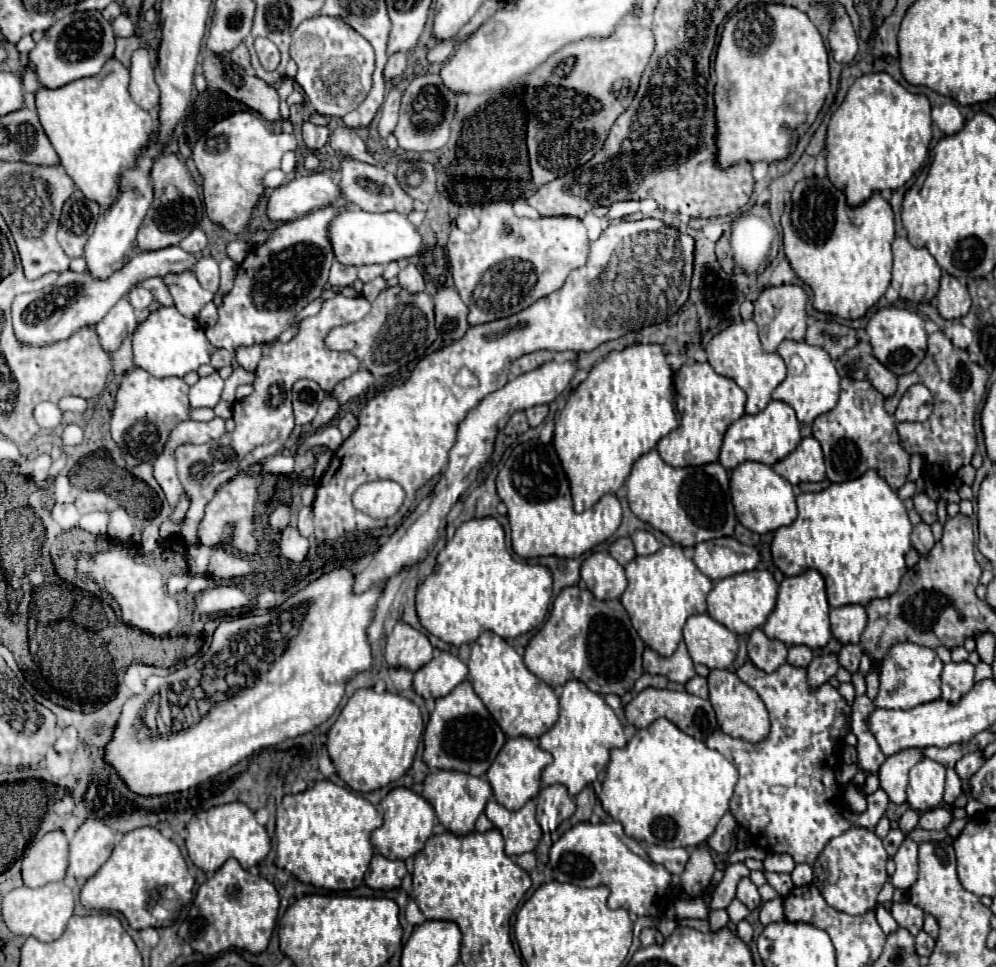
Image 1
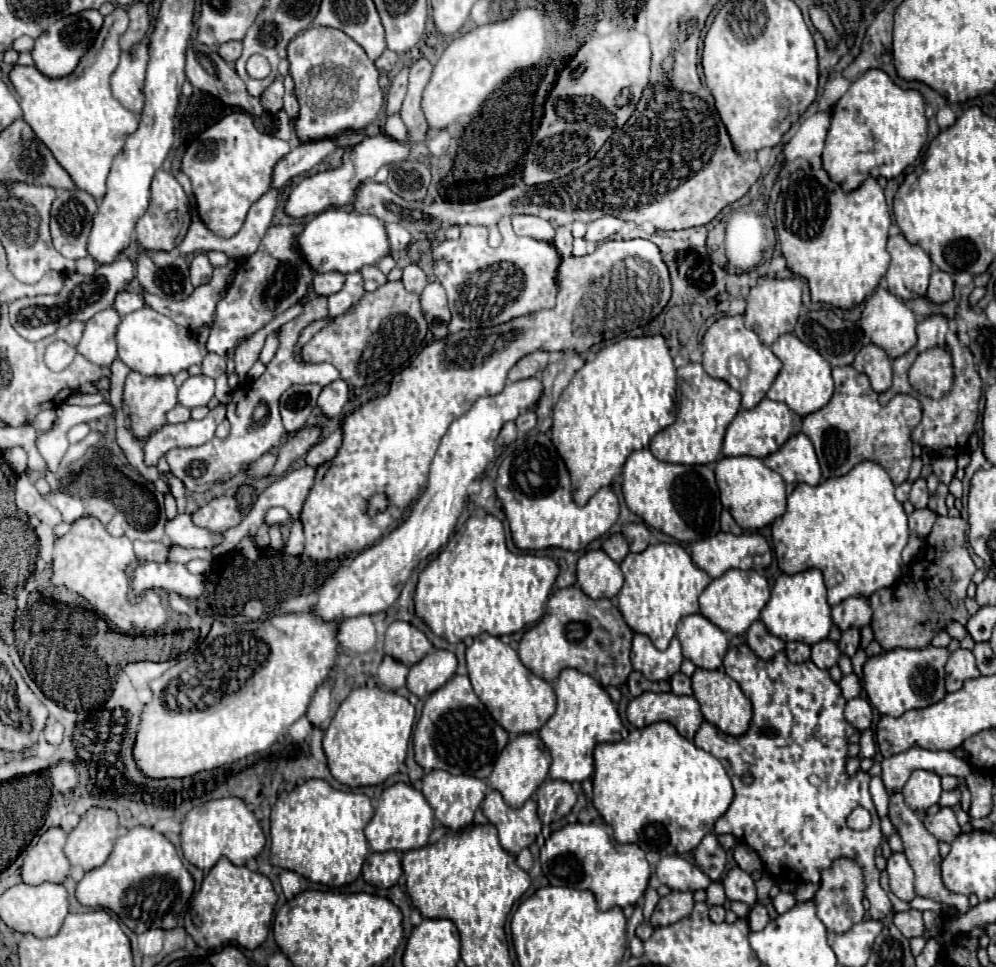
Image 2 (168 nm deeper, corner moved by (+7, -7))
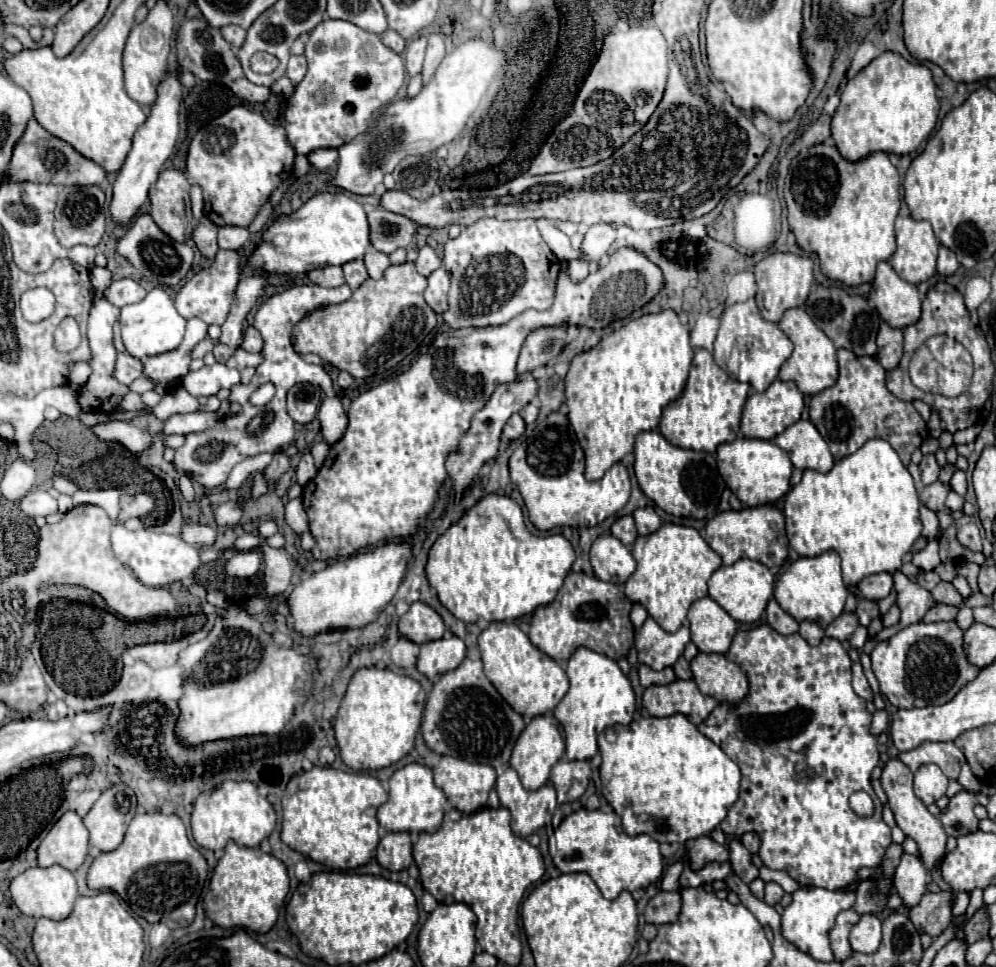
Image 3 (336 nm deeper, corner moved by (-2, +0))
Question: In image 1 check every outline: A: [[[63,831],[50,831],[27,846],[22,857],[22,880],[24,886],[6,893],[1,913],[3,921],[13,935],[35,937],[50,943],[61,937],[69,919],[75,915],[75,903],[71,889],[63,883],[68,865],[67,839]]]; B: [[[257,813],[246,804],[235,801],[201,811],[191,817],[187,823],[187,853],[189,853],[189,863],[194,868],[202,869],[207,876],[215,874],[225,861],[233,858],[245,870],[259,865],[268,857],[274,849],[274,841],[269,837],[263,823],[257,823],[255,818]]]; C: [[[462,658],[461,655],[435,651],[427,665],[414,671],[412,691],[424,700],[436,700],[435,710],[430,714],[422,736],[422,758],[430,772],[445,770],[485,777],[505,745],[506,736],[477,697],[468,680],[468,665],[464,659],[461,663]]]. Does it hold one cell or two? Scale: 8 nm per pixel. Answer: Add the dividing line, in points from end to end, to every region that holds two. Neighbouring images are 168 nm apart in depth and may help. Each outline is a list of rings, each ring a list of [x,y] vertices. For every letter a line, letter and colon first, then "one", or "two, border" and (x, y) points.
A: two, border (62, 881), (51, 881), (38, 887), (24, 886)
B: one
C: two, border (467, 680), (463, 680), (447, 694), (440, 696), (436, 700)

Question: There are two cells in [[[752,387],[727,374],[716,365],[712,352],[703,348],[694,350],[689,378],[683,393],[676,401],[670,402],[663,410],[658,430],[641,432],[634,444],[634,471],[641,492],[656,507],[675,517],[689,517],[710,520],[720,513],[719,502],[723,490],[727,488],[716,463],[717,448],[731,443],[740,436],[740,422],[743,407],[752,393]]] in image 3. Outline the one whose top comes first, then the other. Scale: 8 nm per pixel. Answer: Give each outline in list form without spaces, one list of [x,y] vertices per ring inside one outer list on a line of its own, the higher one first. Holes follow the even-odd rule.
[[[703,348],[694,350],[685,389],[663,410],[658,431],[675,447],[715,455],[719,446],[740,436],[743,407],[752,391],[748,383],[736,380],[733,373],[727,374],[716,365],[712,352]]]
[[[658,430],[641,432],[634,444],[634,471],[641,492],[656,507],[675,517],[710,520],[720,513],[719,502],[727,488],[718,471],[716,456],[675,447]]]

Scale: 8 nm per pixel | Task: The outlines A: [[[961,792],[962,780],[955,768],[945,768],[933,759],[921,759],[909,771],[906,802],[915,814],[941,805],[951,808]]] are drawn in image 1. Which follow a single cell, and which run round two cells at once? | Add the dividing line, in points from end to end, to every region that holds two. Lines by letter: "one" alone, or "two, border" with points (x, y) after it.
A: two, border (946, 768), (944, 786), (943, 804)

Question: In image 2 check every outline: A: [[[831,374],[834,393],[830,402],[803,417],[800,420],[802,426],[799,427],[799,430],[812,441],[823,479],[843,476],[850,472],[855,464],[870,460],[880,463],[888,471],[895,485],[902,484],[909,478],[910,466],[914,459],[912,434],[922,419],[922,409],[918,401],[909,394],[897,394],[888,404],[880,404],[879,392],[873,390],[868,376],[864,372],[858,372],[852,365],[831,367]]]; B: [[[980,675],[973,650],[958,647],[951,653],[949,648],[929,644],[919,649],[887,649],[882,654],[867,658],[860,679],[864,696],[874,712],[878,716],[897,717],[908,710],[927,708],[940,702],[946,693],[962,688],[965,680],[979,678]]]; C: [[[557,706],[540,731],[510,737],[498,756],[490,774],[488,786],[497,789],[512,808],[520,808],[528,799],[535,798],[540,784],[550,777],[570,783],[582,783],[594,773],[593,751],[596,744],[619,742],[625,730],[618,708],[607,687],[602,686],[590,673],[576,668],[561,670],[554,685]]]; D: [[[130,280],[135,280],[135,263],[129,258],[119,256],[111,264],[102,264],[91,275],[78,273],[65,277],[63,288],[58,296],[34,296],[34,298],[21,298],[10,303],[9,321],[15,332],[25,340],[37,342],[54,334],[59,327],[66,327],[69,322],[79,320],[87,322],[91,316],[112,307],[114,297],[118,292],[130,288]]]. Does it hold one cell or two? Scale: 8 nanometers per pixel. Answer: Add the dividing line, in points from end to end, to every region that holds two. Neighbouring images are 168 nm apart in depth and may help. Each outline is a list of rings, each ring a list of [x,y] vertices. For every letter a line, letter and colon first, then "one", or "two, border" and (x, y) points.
A: one
B: two, border (951, 653), (944, 664), (944, 686), (947, 692)
C: two, border (538, 732), (539, 738), (551, 755), (548, 769), (549, 776)
D: one

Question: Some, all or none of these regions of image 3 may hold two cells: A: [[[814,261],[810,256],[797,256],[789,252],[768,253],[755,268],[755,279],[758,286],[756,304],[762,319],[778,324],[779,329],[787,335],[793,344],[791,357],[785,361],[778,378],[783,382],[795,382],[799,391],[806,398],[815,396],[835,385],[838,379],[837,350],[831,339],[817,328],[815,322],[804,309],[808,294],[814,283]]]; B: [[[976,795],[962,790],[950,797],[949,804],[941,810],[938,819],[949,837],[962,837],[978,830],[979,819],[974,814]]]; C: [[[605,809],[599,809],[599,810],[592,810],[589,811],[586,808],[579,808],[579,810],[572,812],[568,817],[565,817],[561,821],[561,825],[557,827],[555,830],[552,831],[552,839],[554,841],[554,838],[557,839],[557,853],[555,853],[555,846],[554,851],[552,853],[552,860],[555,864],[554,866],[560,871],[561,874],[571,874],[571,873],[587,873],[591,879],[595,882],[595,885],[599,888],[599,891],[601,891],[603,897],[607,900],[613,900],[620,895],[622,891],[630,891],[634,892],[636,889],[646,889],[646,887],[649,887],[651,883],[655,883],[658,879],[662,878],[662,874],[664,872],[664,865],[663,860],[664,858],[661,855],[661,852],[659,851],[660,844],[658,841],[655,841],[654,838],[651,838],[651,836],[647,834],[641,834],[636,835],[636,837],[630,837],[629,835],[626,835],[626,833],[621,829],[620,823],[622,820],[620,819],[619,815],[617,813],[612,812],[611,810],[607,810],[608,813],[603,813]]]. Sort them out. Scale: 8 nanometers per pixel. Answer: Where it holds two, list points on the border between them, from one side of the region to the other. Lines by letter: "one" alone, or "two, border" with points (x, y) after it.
A: two, border (803, 308), (790, 308), (778, 323)
B: one
C: one

